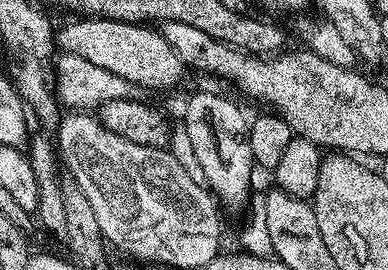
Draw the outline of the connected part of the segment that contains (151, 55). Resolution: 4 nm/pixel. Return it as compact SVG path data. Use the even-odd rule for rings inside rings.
M76 18L73 24L55 33L55 47L61 53L77 55L95 66L134 83L141 90L172 88L180 80L182 65L175 50L164 41L159 31L144 24L127 24L121 20Z

